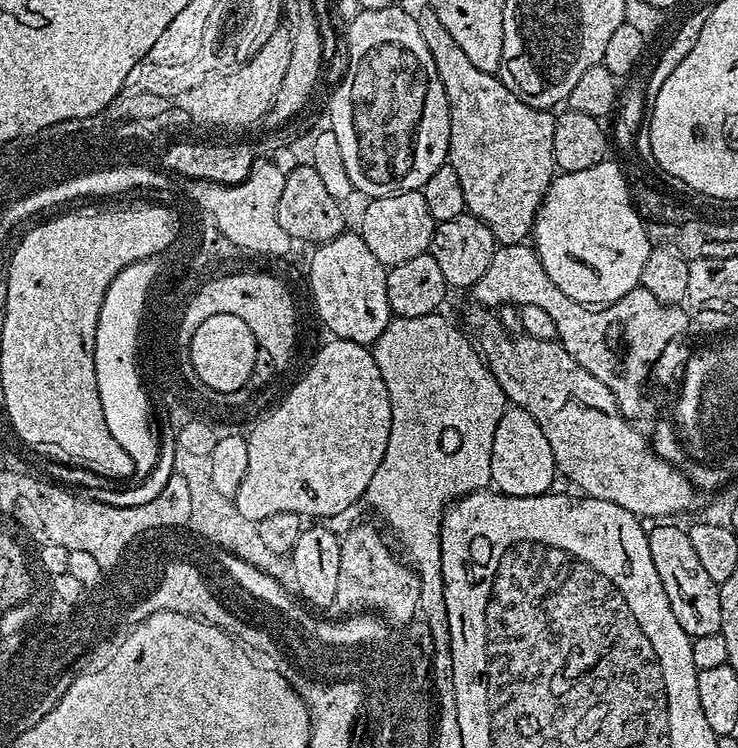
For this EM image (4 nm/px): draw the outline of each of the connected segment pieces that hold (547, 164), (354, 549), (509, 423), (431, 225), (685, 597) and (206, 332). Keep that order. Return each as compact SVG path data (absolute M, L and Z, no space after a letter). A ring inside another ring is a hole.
M424 10L424 13L419 13L416 16L416 21L418 22L418 30L422 30L422 39L426 42L426 50L430 50L430 58L434 58L434 70L438 70L438 78L442 82L442 90L446 90L446 102L450 110L450 142L448 143L447 163L451 164L454 174L458 174L458 178L462 182L465 209L471 215L480 219L492 231L497 245L503 246L527 241L532 226L536 223L536 212L540 209L540 204L544 201L544 195L548 193L548 188L552 185L554 179L554 173L557 171L557 166L554 162L554 126L556 125L556 116L551 111L535 108L534 106L526 106L526 102L522 102L514 94L510 94L510 90L506 90L506 86L500 80L499 75L478 70L478 66L474 66L474 62L470 62L470 58L466 58L466 54L462 54L462 46L458 46L458 42L454 42L454 38L450 38L450 30L446 30L446 26L442 26L442 22L438 22L438 14L434 14L431 10Z
M354 525L348 533L340 536L338 586L334 590L332 608L340 611L341 617L353 613L375 613L392 626L411 625L417 619L420 606L420 579L401 560L388 549L387 542L374 525Z
M505 407L502 418L498 418L498 430L494 430L490 454L490 474L495 491L503 492L505 496L542 496L558 480L554 450L550 450L542 426L538 426L524 408Z
M423 191L378 196L365 204L368 205L364 208L364 217L360 220L358 231L370 248L370 254L374 254L380 264L391 266L406 262L409 258L418 258L418 254L428 251L438 221L430 214L430 206L426 206Z
M676 522L657 524L660 525L648 532L650 558L654 558L654 570L658 570L658 578L662 578L662 586L666 590L666 598L670 598L670 610L674 610L678 626L693 638L719 632L722 626L720 586L710 578L710 574L706 574L683 527L680 529Z
M214 314L214 318L206 318L198 330L194 330L194 338L190 342L189 362L193 364L194 374L203 384L210 388L213 394L221 394L238 390L250 378L256 360L256 339L250 334L250 326L242 322L234 314Z

